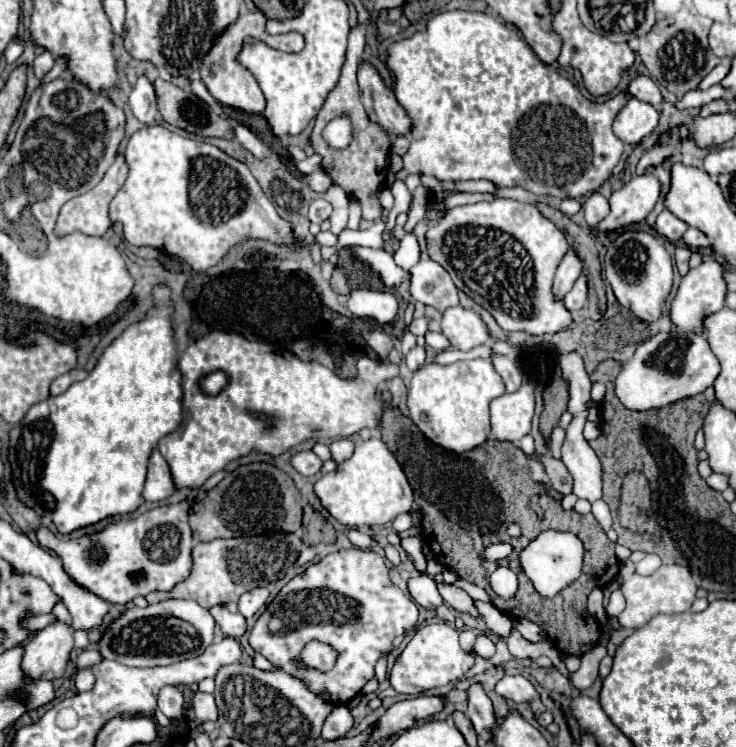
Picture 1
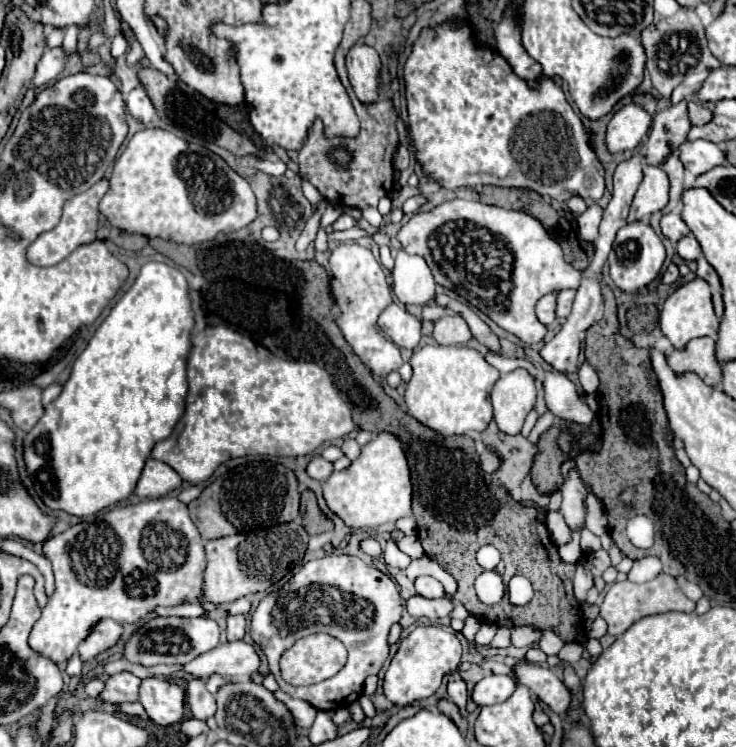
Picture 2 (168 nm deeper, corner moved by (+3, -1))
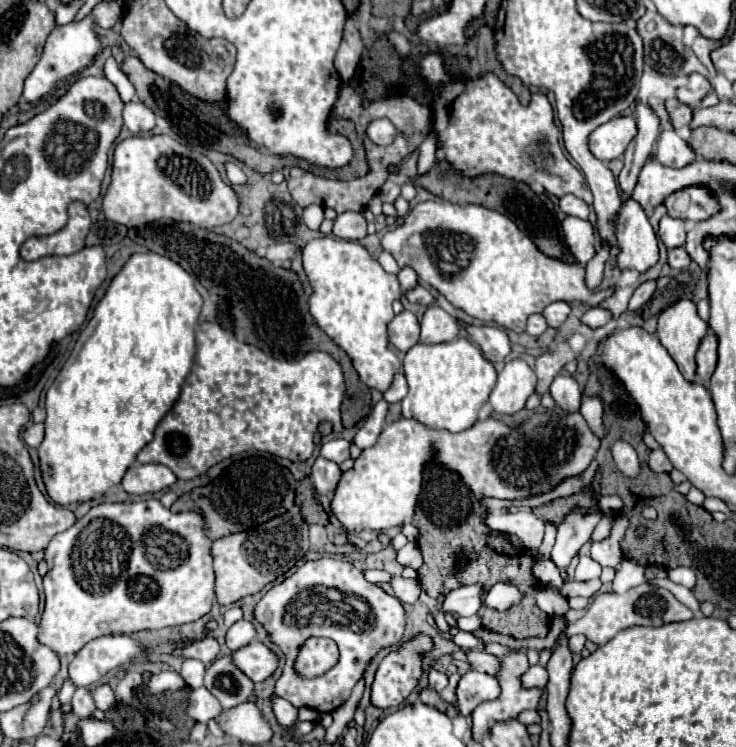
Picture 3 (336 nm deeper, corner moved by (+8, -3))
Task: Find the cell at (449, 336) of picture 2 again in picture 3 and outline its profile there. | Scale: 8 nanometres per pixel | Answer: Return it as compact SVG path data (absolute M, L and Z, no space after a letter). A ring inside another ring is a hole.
M432 305L426 309L420 325L422 325L420 343L434 345L434 343L448 343L458 339L458 331L460 331L458 323L438 305Z

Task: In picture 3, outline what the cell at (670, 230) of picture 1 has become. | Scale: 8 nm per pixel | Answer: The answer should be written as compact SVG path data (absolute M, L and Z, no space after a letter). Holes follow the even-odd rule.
M664 215L660 219L658 235L668 249L670 247L680 247L680 245L686 243L686 223L682 219L674 219L670 215Z

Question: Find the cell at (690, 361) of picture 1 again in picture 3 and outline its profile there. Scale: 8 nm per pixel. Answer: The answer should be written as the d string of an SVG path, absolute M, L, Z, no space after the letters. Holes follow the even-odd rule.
M710 331L698 345L696 351L696 377L706 383L716 367L716 335Z

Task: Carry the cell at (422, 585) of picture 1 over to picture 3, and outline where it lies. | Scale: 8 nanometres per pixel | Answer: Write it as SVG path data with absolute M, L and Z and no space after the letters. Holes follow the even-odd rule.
M468 585L468 587L460 587L456 591L450 591L444 599L444 603L440 607L436 607L432 611L432 615L436 613L456 613L456 615L476 615L480 609L480 593L482 587L480 585Z

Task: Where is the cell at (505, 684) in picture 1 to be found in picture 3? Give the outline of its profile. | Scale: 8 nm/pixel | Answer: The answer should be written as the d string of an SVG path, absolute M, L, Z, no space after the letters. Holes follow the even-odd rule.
M468 671L460 677L460 683L456 687L458 693L458 709L462 715L470 715L474 707L478 707L482 701L492 701L500 697L500 683L492 675L484 675L480 671Z

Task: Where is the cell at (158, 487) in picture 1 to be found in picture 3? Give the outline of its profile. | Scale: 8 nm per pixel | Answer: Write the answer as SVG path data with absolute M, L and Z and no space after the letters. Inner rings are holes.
M134 463L122 479L124 491L132 493L132 495L156 493L156 491L162 491L174 483L176 483L176 475L168 467L150 465L150 463L148 465Z

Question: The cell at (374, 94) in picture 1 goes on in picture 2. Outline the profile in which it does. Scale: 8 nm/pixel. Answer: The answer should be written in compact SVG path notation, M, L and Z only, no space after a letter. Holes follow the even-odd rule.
M355 43L347 57L347 73L349 73L349 81L351 87L355 91L355 95L359 97L359 101L363 103L371 103L377 101L377 77L379 77L379 69L381 69L381 61L379 55L373 47L365 45L365 43Z

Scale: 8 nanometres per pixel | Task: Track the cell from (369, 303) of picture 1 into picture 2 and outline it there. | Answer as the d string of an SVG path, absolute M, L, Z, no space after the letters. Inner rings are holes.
M399 303L389 305L381 313L379 327L399 347L415 349L419 345L419 339L421 339L421 321L415 315L411 315L407 309L403 309Z

